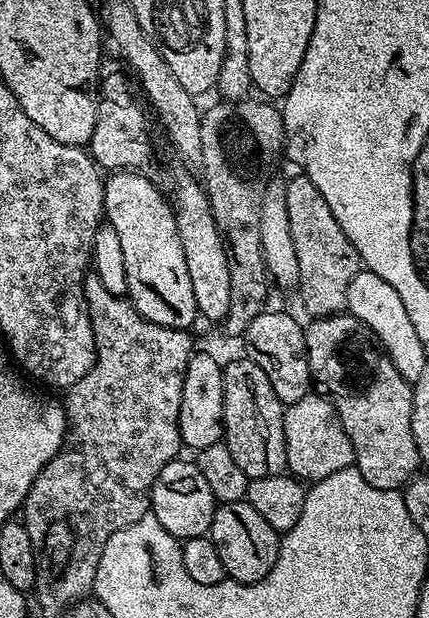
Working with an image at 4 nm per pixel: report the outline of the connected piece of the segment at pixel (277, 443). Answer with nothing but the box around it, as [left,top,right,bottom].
[223,359,287,479]

